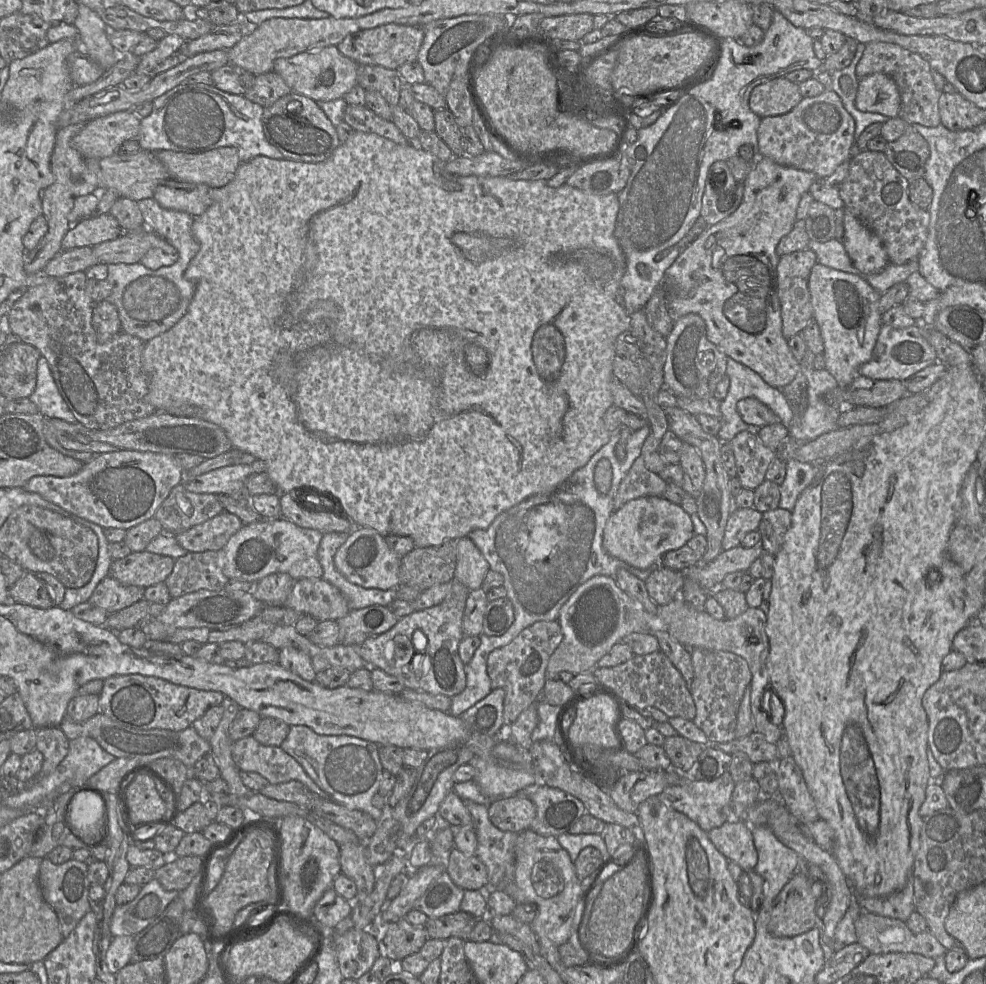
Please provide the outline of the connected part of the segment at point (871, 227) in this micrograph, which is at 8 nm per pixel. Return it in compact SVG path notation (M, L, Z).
M864 149L849 162L849 172L839 195L850 211L882 243L890 264L902 265L923 251L930 222L929 210L913 204L908 197L908 182L883 152Z

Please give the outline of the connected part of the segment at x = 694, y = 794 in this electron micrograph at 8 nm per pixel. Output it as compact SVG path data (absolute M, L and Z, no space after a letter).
M727 771L712 781L681 782L678 785L669 786L654 796L666 806L685 814L705 832L709 832L728 821L743 822L736 820L733 816L732 794L735 784L730 771Z

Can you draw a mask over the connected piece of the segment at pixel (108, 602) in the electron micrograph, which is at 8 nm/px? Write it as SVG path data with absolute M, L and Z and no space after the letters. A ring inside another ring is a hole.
M109 574L99 582L88 602L112 614L143 599L144 592L145 588L122 584Z

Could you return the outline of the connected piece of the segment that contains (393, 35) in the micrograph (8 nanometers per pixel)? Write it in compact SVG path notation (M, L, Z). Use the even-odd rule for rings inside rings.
M389 23L349 34L337 45L337 48L341 54L358 64L379 65L397 70L404 63L417 61L423 40L422 27Z

